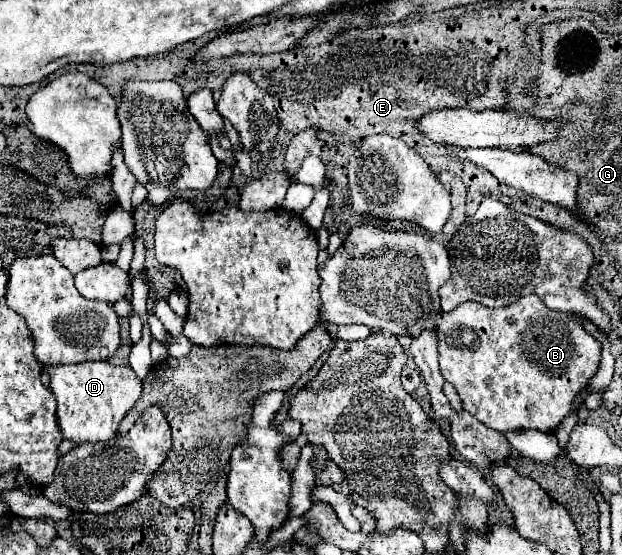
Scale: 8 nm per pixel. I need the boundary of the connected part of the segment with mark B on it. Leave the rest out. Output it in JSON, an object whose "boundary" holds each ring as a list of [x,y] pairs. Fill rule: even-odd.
{"boundary":[[[534,294],[494,310],[476,302],[464,302],[456,310],[440,314],[436,334],[442,376],[456,388],[460,400],[464,402],[464,410],[478,418],[484,426],[498,432],[554,432],[554,428],[570,412],[574,396],[588,384],[600,364],[600,342],[588,334],[570,314],[546,308]]]}

